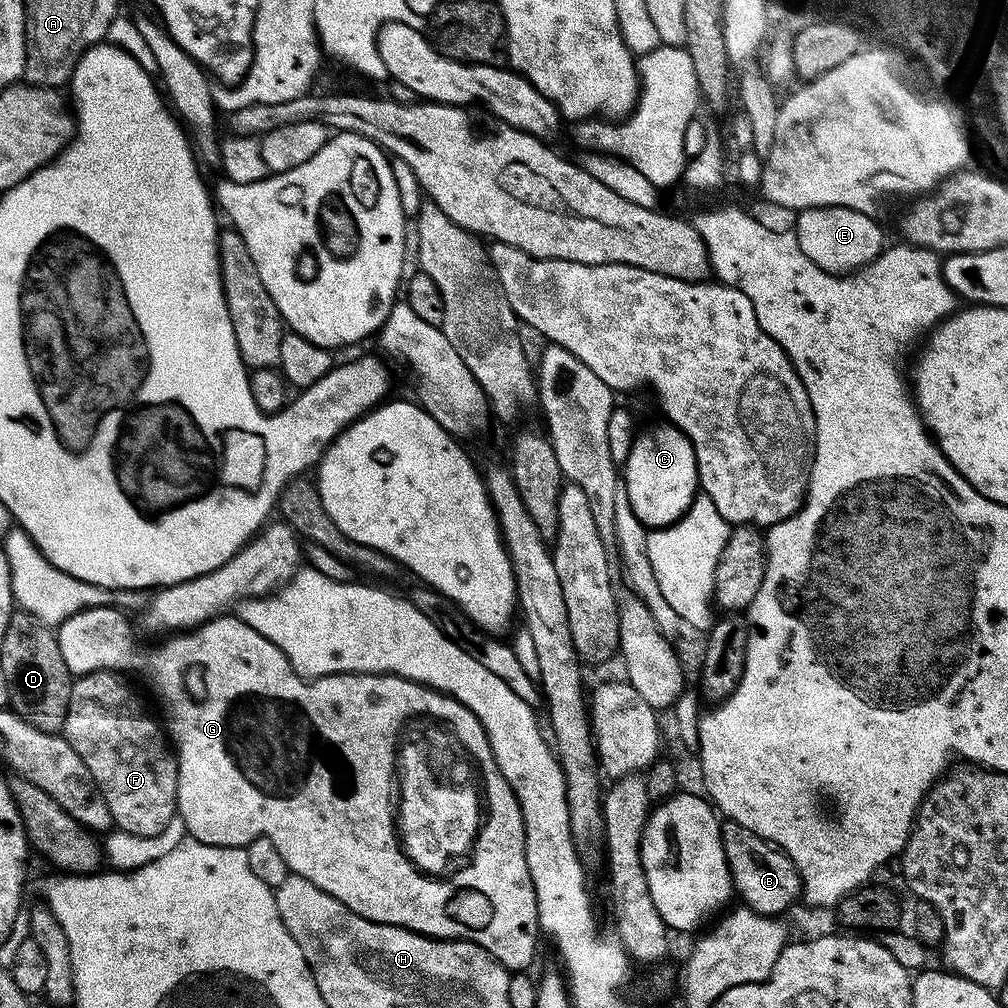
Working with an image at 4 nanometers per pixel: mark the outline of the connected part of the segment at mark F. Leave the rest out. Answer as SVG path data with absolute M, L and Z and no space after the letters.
M110 671L91 672L85 676L75 677L70 690L70 706L66 710L66 722L62 734L70 742L70 746L74 746L78 758L86 762L86 770L94 774L94 782L102 790L106 806L110 806L113 825L119 831L129 832L135 836L153 836L162 834L170 818L177 815L177 757L170 747L169 737L161 721L159 719L156 721L154 717L144 713L135 690L124 680L127 679L121 673Z

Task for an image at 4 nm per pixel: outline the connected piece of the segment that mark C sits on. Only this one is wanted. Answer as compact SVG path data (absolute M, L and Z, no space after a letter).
M667 427L641 431L632 443L628 460L622 465L622 486L628 491L630 506L649 530L668 528L681 520L698 494L700 475L692 443L679 428Z

